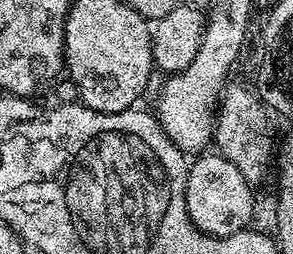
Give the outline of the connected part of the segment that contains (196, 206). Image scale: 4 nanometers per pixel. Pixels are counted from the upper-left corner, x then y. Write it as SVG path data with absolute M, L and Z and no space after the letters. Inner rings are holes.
M210 152L195 156L186 170L186 210L200 232L210 237L227 237L239 233L253 222L250 220L254 217L254 193L250 190L253 189L251 182L240 175L228 158Z

